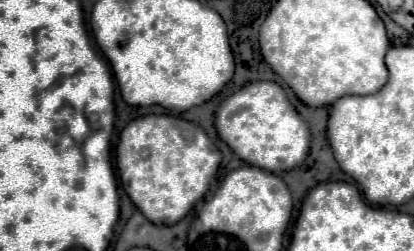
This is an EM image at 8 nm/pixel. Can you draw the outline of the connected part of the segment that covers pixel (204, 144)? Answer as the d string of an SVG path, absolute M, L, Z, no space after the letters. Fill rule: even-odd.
M145 115L131 121L117 143L117 169L123 189L155 225L175 225L201 201L216 176L221 153L207 133L175 115Z

